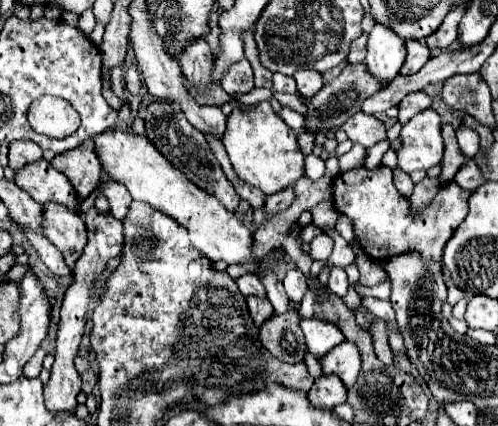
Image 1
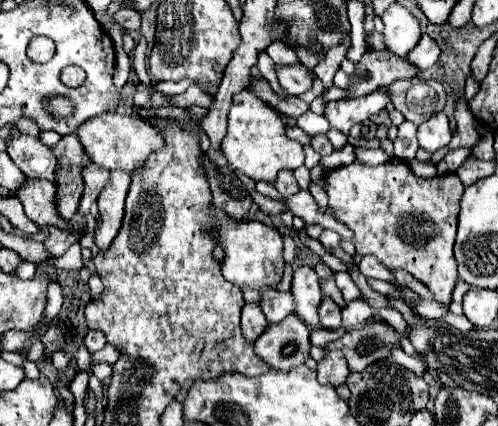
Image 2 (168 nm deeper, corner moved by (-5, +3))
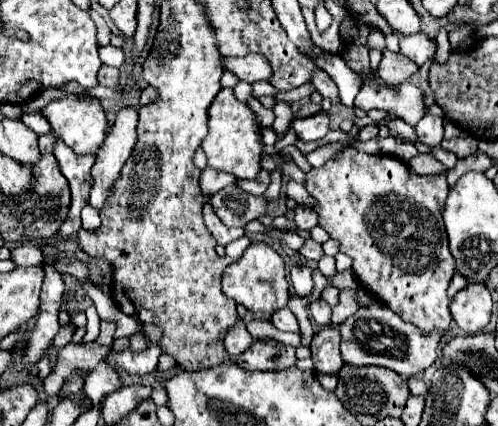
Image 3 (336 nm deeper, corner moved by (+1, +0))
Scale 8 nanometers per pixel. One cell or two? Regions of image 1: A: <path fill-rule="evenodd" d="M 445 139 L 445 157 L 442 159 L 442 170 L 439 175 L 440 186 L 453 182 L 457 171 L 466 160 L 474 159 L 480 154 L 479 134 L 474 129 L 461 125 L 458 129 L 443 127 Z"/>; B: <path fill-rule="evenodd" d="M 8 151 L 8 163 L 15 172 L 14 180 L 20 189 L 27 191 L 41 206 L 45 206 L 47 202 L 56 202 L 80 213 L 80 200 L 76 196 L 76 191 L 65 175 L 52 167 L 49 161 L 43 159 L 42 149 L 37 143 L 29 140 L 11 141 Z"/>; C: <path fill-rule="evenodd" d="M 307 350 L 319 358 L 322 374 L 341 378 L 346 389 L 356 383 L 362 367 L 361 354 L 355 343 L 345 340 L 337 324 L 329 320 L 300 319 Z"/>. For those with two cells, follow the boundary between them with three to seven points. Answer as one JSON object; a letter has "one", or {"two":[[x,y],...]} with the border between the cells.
{"A":{"two":[[456,129],[457,147],[466,159]]},"B":{"two":[[42,158],[28,161],[23,166],[14,170]]},"C":{"two":[[344,340],[331,349],[319,358]]}}

